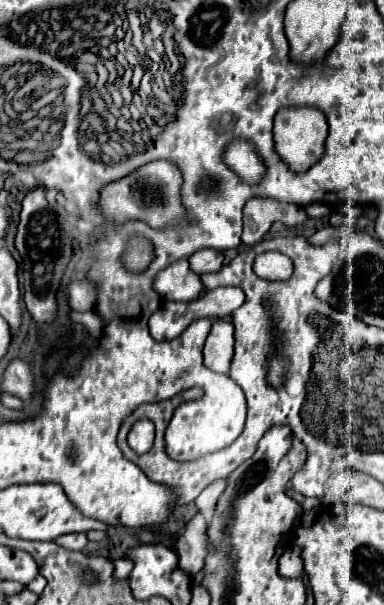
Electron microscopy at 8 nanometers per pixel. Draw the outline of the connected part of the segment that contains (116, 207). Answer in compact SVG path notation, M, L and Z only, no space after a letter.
M164 160L150 162L142 166L142 170L132 172L120 182L112 182L100 192L102 212L106 218L112 218L114 222L142 220L152 228L164 228L168 224L182 222L184 208L180 204L180 182L182 182L180 170L174 164Z

